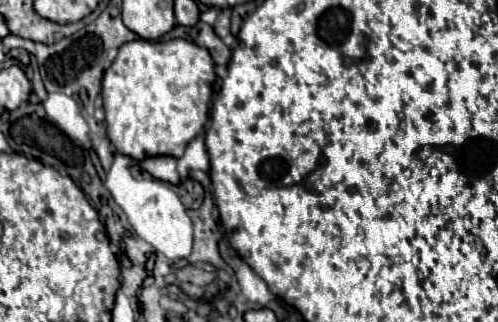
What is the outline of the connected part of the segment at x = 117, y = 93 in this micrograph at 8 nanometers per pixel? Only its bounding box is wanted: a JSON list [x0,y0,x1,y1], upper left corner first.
[102,40,216,162]

